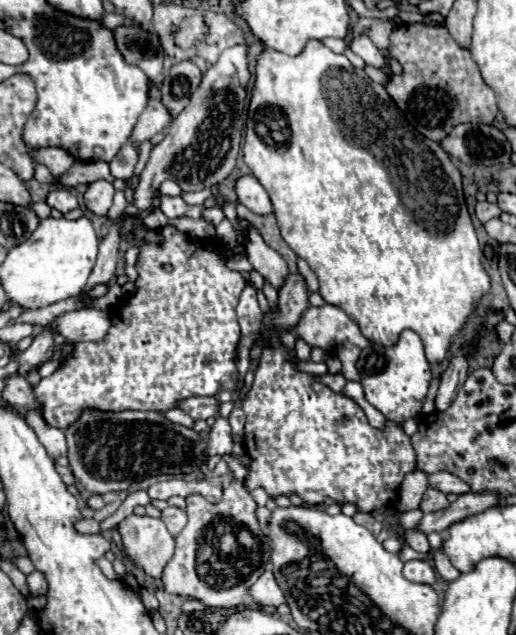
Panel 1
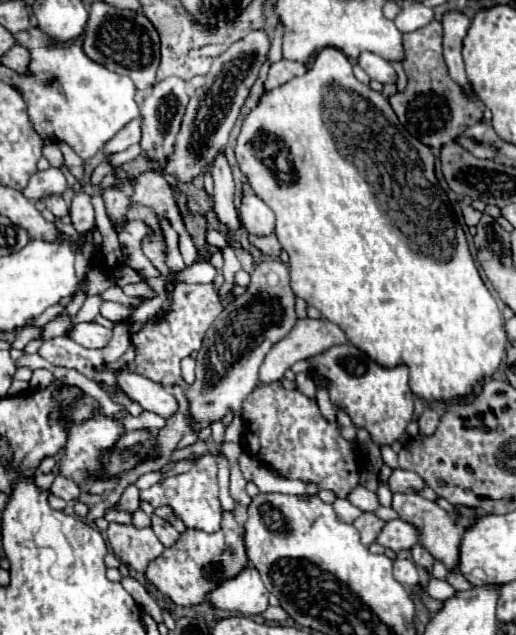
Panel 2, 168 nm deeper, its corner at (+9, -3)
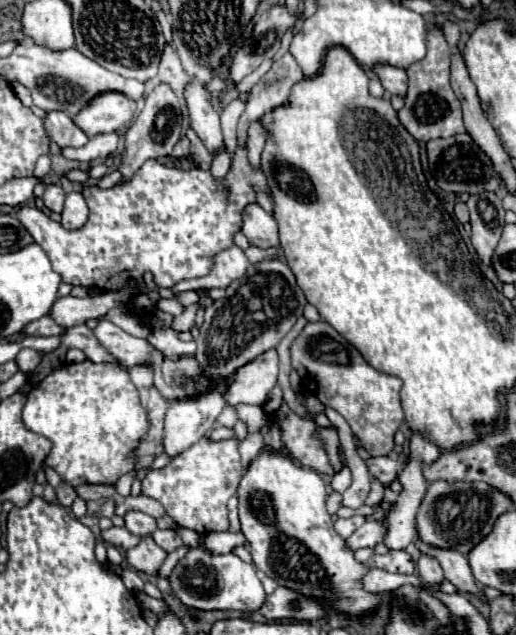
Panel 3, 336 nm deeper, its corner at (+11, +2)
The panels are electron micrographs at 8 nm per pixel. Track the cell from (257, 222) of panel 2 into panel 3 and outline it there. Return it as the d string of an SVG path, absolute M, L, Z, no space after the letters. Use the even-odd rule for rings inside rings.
M257 203L249 205L243 211L243 235L249 239L249 245L259 249L279 247L279 233L273 215L265 213Z

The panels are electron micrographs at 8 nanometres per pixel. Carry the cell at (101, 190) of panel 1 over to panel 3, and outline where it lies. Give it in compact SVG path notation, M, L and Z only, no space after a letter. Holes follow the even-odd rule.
M69 193L65 199L65 209L61 213L61 225L65 229L79 229L87 221L87 203L81 193Z

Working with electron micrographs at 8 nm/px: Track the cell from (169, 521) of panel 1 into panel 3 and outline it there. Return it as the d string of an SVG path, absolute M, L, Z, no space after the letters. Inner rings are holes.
M157 529L157 531L153 533L153 539L155 539L155 543L157 543L159 547L163 547L167 553L171 553L171 551L175 551L177 547L183 545L183 543L181 543L181 537L175 533L175 529L165 529L165 531Z

